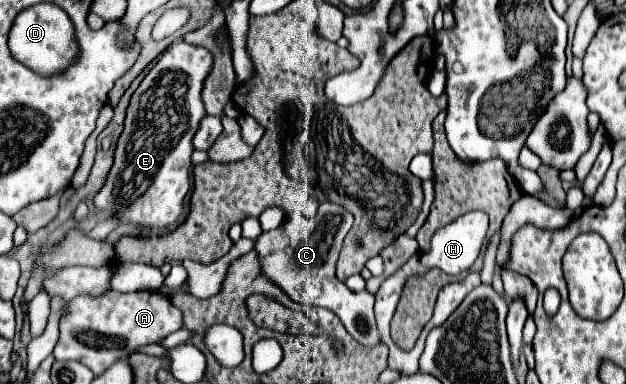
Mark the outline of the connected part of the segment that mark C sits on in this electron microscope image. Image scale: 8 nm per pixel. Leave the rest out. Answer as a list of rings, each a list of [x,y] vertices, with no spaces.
[[[321,203],[313,219],[287,219],[281,227],[261,233],[255,243],[255,251],[263,261],[263,271],[267,277],[271,277],[271,281],[275,281],[293,301],[333,311],[357,341],[361,341],[365,347],[375,347],[381,341],[379,333],[375,331],[373,295],[369,291],[351,291],[335,275],[335,263],[351,225],[353,215],[347,213],[341,205]]]

